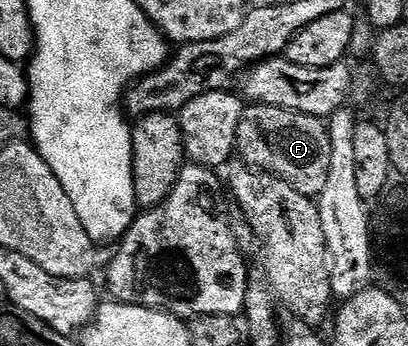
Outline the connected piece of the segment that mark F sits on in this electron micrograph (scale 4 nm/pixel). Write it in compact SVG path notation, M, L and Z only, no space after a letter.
M250 104L239 123L236 148L244 164L274 173L292 189L308 197L320 197L327 184L327 171L331 167L331 139L329 126L322 118L274 105Z

